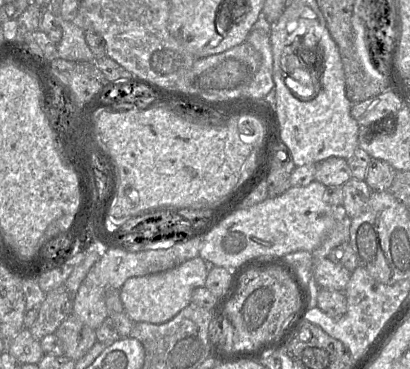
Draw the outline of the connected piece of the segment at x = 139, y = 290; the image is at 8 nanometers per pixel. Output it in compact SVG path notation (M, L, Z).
M197 256L164 272L128 278L120 289L120 299L134 322L162 324L191 303L194 289L205 286L207 275L204 260Z

